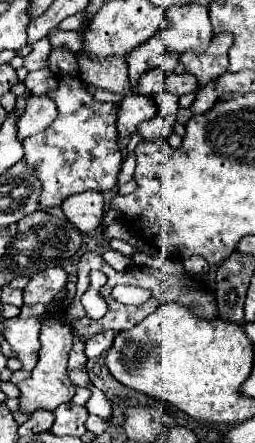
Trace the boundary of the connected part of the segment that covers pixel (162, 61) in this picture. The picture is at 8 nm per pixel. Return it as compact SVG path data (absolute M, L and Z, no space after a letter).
M156 33L144 45L132 49L126 55L126 63L128 63L130 91L136 93L136 83L146 71L162 67L166 73L172 73L178 65L178 55L172 55L172 53L164 51L164 39L160 39L158 33Z

